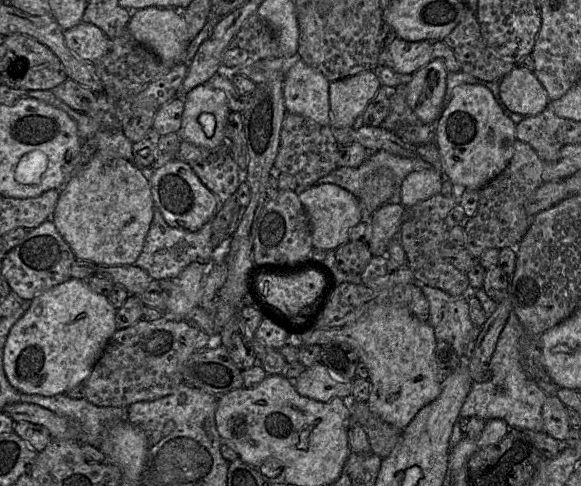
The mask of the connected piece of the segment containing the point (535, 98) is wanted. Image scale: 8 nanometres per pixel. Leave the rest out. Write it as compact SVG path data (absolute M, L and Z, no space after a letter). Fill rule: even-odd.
M520 67L499 81L499 94L510 111L525 117L543 112L550 101L534 72Z

